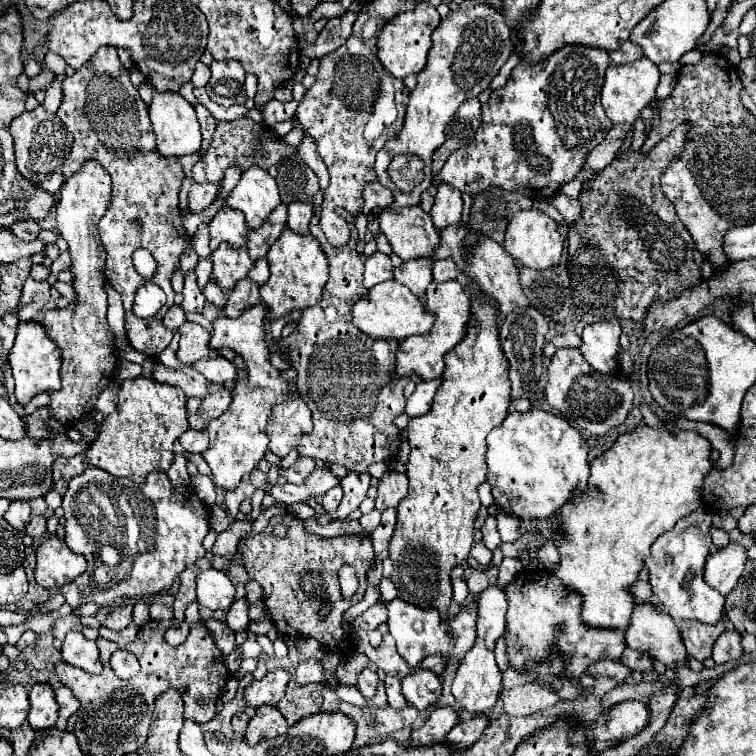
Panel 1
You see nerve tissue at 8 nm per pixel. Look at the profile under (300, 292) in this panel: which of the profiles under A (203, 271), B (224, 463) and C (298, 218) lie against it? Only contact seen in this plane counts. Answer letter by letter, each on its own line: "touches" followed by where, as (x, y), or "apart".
A: apart
B: touches (267, 307)
C: touches (296, 231)

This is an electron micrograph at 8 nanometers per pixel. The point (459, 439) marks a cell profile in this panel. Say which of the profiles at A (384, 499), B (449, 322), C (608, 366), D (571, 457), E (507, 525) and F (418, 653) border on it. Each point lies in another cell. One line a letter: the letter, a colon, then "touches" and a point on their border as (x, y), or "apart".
A: touches (407, 492)
B: touches (460, 341)
C: apart
D: touches (487, 446)
E: apart
F: touches (422, 607)

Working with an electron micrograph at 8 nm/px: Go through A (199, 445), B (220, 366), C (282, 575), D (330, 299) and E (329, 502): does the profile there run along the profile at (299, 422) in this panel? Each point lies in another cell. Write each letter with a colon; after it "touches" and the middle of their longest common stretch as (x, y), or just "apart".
A: apart
B: apart
C: apart
D: touches (311, 417)
E: apart

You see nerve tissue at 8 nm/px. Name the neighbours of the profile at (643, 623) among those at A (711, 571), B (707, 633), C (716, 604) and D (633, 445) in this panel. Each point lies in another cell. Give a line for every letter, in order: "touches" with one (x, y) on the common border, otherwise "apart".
A: apart
B: touches (680, 640)
C: touches (667, 613)
D: touches (630, 616)

